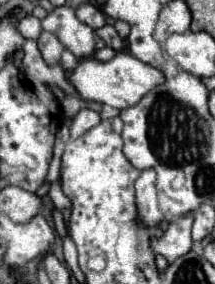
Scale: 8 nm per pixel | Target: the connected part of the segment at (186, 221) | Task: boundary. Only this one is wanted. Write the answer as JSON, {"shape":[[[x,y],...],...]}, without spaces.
{"shape":[[[185,215],[181,219],[175,219],[167,225],[167,231],[163,237],[155,241],[155,253],[161,253],[169,263],[173,263],[177,257],[183,257],[191,251],[193,239],[191,239],[191,223],[193,215]]]}

